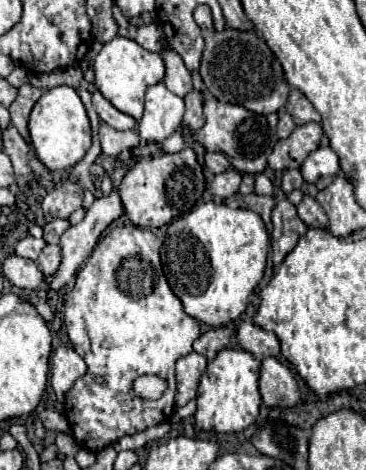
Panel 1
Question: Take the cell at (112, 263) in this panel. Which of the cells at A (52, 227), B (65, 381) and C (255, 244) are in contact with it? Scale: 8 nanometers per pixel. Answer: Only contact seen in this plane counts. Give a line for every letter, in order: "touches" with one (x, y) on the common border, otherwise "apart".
A: apart
B: touches (82, 375)
C: touches (170, 286)

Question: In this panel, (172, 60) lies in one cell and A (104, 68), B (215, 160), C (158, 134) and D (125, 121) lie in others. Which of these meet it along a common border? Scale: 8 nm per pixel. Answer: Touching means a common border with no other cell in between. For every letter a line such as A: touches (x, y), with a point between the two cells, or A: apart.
A: touches (164, 66)
B: apart
C: touches (171, 90)
D: apart

